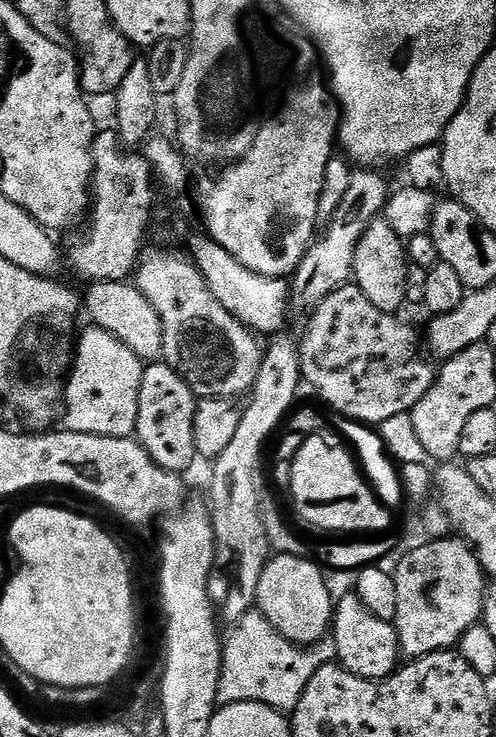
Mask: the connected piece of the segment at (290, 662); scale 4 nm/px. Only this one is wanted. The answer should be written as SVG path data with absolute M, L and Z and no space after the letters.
M258 610L250 611L241 620L235 621L233 628L236 629L229 636L227 633L222 644L224 661L220 667L218 686L218 700L221 705L262 702L282 713L291 713L298 706L310 678L314 678L314 674L322 665L331 664L337 659L335 642L331 638L325 638L311 647L292 644L285 636L278 634L278 630L274 630L274 626L270 626L268 619Z

